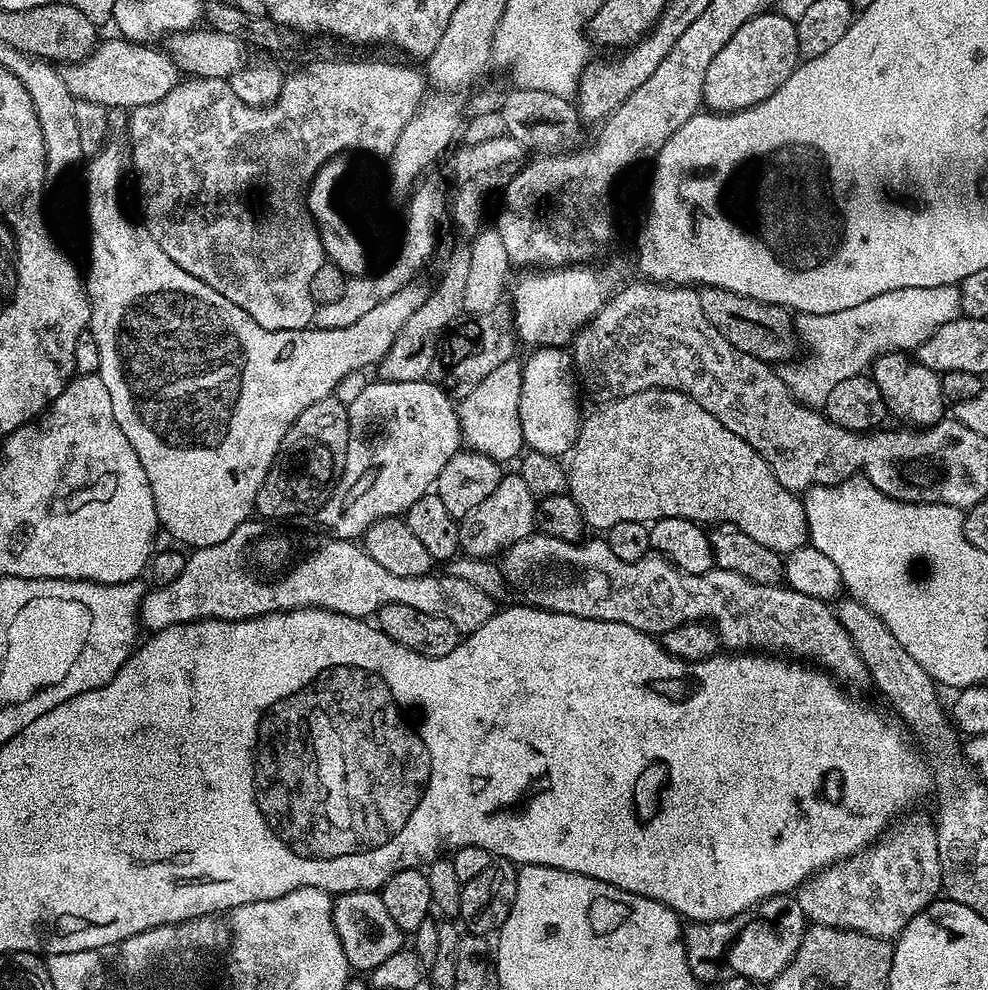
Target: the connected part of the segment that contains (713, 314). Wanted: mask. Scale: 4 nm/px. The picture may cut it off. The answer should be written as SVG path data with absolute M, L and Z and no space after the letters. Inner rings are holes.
M704 286L699 293L702 314L706 314L710 326L714 326L714 330L721 332L738 350L765 362L783 361L784 352L790 358L796 348L798 350L794 316L783 304L763 304L760 300L734 294L725 288ZM768 332L772 332L772 344L768 344Z

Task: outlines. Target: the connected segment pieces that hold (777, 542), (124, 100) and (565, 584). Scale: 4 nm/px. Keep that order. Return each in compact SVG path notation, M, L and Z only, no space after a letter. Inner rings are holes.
M651 388L642 390L638 394L630 394L626 398L607 401L603 406L597 408L600 409L593 416L585 415L583 417L580 432L576 436L574 451L571 453L571 456L573 455L572 464L570 463L568 468L568 492L573 502L579 506L585 525L589 529L607 530L613 528L620 520L648 524L654 520L677 516L695 520L701 526L716 526L721 522L733 524L738 530L750 534L750 538L754 538L754 542L762 542L762 546L781 554L793 552L809 543L808 515L804 512L804 500L797 493L782 486L782 482L778 482L778 478L772 473L772 467L746 441L738 438L738 434L734 434L734 430L726 430L726 426L722 426L722 422L718 422L718 418L714 418L714 414L702 410L702 406L698 406L698 402L694 402L686 394L675 392L669 388Z
M116 38L117 40L101 39L85 60L73 64L63 65L59 69L62 81L75 100L98 102L103 108L109 110L131 110L138 106L150 106L150 102L158 102L170 94L170 90L182 83L182 73L167 51L156 49L156 46L138 44L131 40Z
M541 534L528 535L503 551L498 560L500 573L504 575L509 589L524 599L521 601L525 605L543 608L546 612L561 612L583 620L618 622L649 634L674 630L674 626L683 624L707 622L714 629L719 643L728 647L725 649L787 654L819 666L841 685L869 683L868 667L862 662L850 634L842 622L838 622L835 611L825 601L810 598L810 594L802 594L780 584L750 582L742 578L742 574L734 574L715 566L706 574L686 574L663 556L655 554L643 556L641 560L623 560L614 554L614 550L610 550L607 539L587 540L562 541Z

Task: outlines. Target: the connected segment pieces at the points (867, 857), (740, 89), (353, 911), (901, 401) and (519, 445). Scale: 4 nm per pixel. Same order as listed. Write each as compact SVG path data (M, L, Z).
M900 822L895 825L899 833L916 832L916 829L927 832L928 836L893 836L889 831L886 838L879 841L880 848L865 847L851 858L837 859L817 871L794 896L802 906L805 917L813 925L849 928L852 932L881 938L899 937L904 927L942 892L942 888L936 885L936 876L942 878L942 870L936 872L940 855L928 852L928 860L924 860L924 848L932 848L935 827L924 822Z
M776 10L752 16L736 31L734 38L730 38L730 42L726 42L726 46L714 54L710 70L706 70L704 104L712 107L709 109L716 114L753 108L782 87L801 60L793 21L787 20Z
M379 891L339 893L332 901L332 921L338 934L338 942L342 942L349 969L356 971L357 968L364 972L360 974L370 974L386 958L405 947L405 933L398 926L394 926L394 918L390 918L386 911Z
M903 351L887 352L885 356L879 356L876 363L870 369L872 381L878 386L878 390L882 390L882 398L886 402L889 413L900 420L905 420L905 425L915 426L917 429L931 428L933 424L937 424L939 420L945 419L946 401L942 394L942 386L940 385L941 373L930 370L924 364L919 364L911 355L905 354Z
M513 358L504 363L503 369L490 378L482 378L470 394L458 404L460 439L471 451L481 452L491 460L515 461L525 447L518 406L522 390L522 364Z

